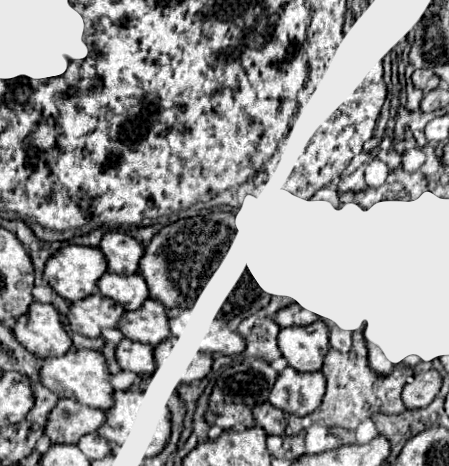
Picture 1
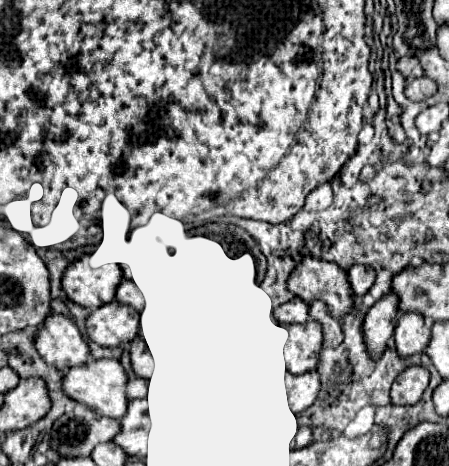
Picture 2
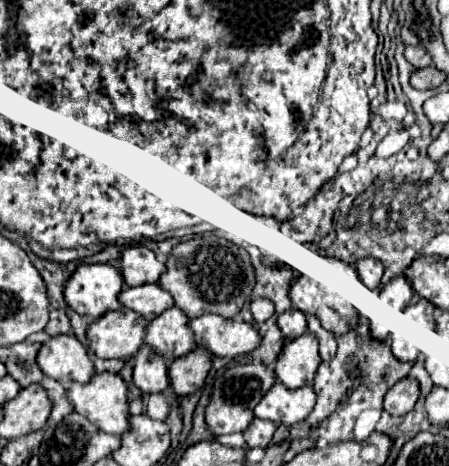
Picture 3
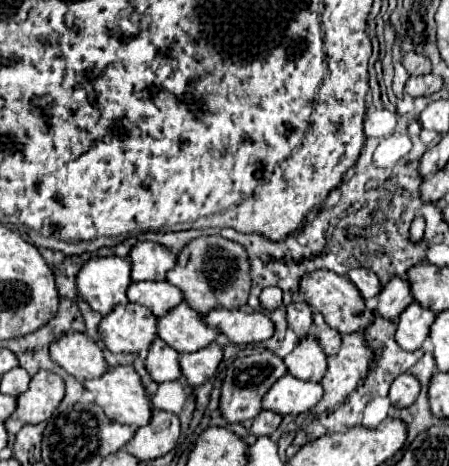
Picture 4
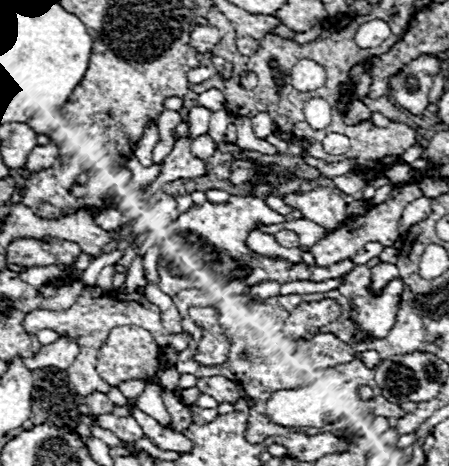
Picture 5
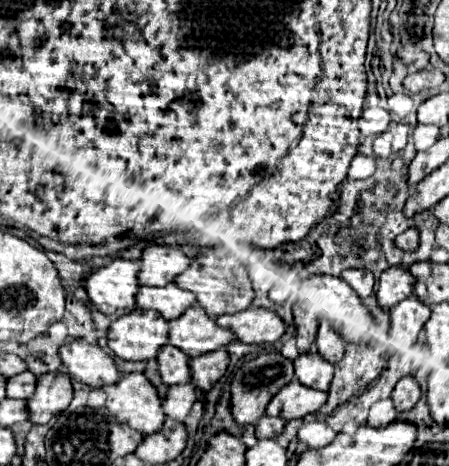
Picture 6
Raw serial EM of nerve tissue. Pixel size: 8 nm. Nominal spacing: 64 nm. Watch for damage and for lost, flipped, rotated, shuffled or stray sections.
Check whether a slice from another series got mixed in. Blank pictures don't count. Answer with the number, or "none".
5

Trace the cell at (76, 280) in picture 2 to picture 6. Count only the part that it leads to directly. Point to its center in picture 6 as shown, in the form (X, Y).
(114, 289)

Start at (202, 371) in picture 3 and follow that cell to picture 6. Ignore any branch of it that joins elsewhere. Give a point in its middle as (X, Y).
(207, 370)

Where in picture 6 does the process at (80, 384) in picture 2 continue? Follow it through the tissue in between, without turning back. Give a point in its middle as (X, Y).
(135, 402)

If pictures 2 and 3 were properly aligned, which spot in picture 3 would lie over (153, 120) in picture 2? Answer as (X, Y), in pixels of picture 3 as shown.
(160, 108)

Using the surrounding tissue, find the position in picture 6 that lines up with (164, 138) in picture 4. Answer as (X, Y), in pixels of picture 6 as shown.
(160, 135)

